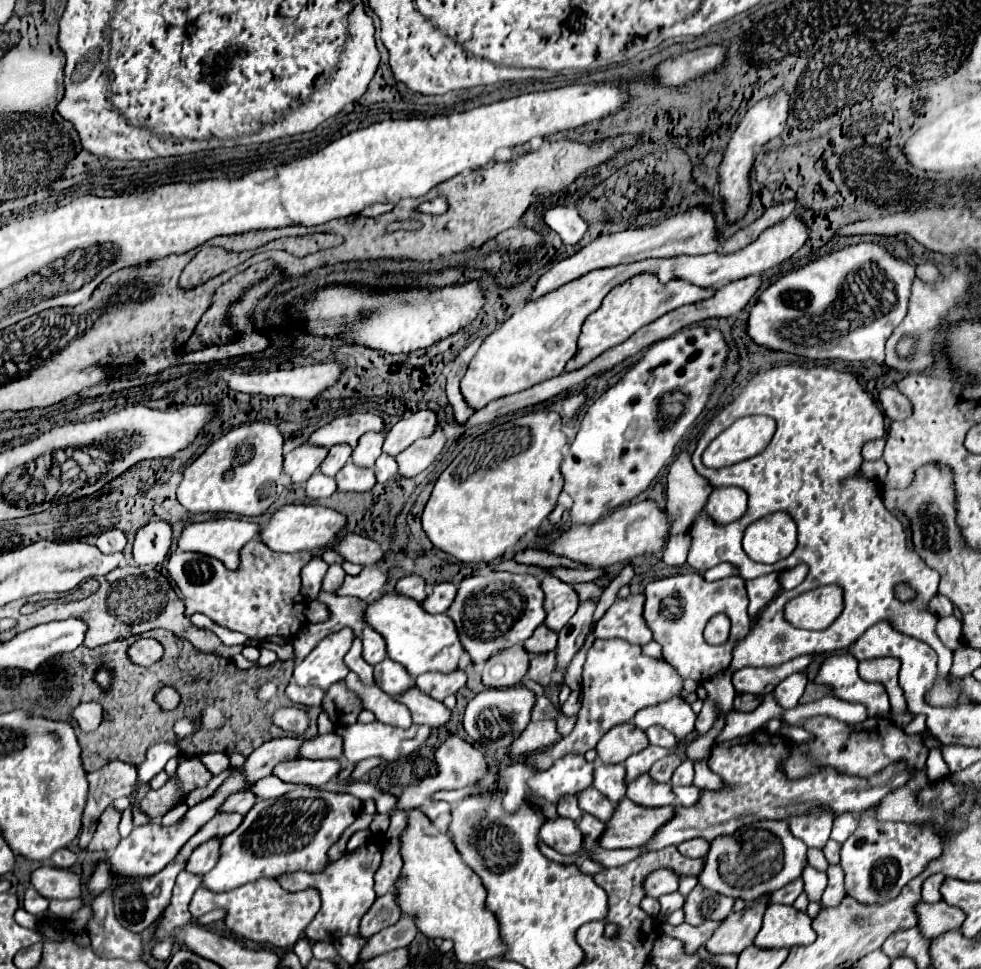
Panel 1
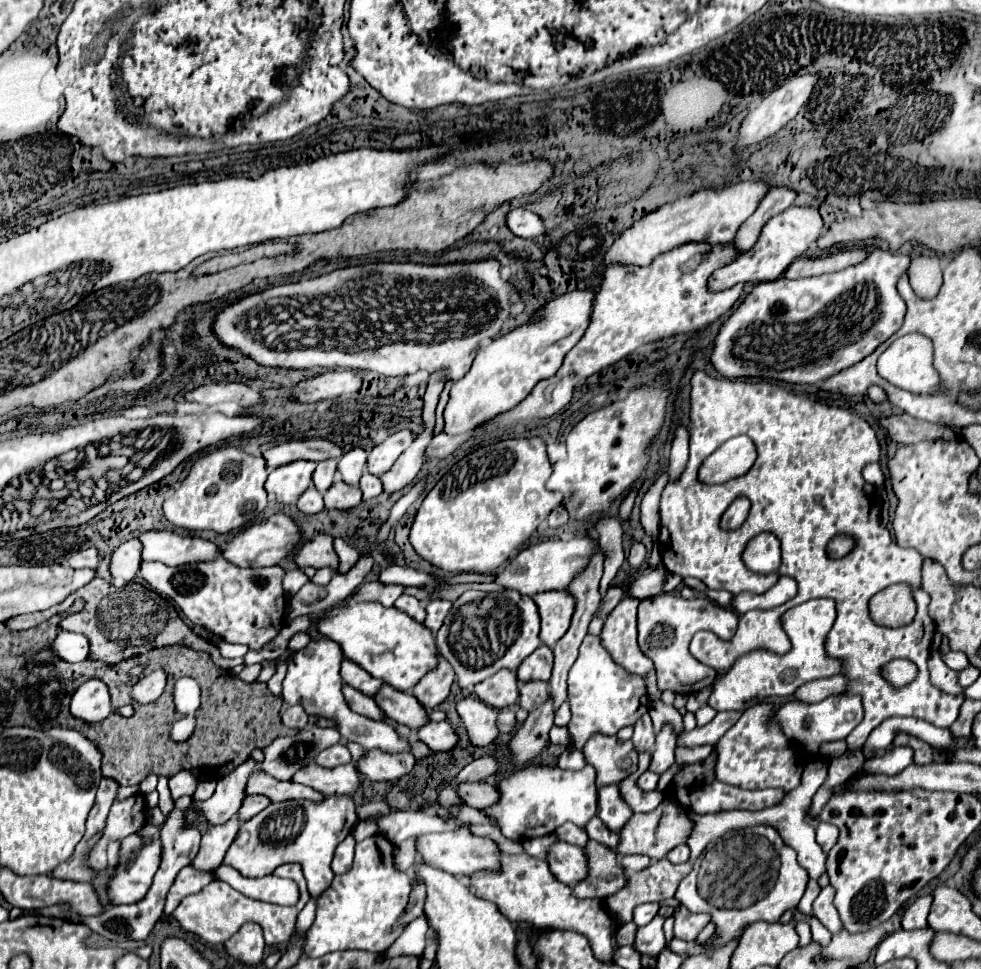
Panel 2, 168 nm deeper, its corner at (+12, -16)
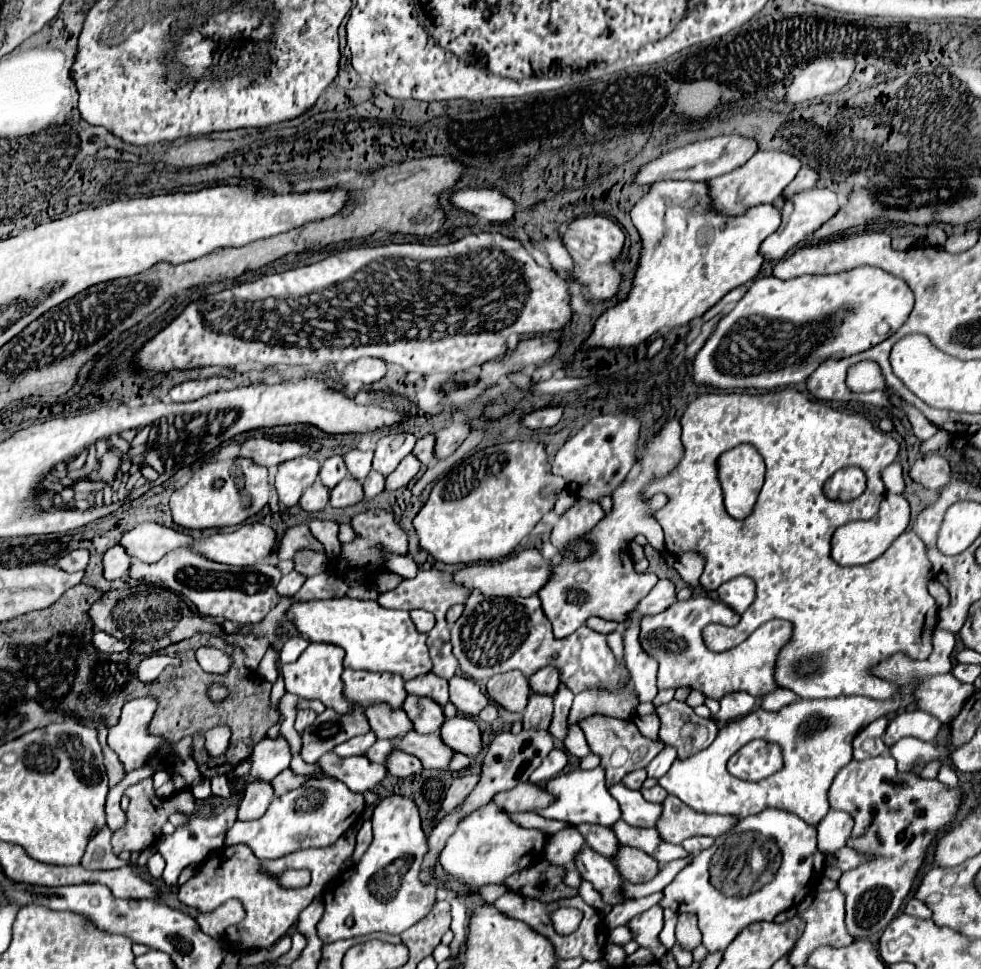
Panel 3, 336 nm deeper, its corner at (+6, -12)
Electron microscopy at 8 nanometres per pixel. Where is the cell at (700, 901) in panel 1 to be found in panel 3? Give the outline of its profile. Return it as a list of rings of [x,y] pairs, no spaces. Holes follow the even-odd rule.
[[[680,914],[678,916],[676,940],[688,952],[692,952],[700,944],[700,930],[698,930],[698,920],[694,914]]]

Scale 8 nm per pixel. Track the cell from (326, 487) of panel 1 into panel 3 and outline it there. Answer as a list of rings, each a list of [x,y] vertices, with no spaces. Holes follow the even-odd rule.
[[[316,480],[312,486],[308,486],[300,498],[300,506],[306,512],[314,512],[314,510],[322,510],[330,500],[330,490]]]

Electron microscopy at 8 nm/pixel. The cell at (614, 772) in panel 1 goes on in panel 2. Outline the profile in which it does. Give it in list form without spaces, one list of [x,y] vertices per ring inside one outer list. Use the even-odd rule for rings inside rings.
[[[610,784],[598,790],[598,818],[608,824],[612,832],[618,832],[624,826],[624,820],[628,820],[628,816],[632,816],[632,810],[624,806],[618,786]]]

